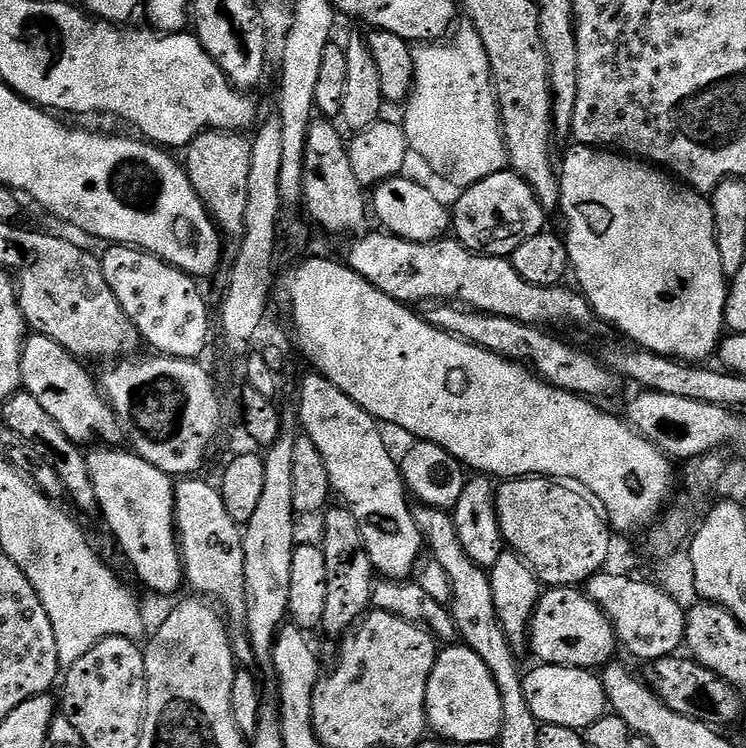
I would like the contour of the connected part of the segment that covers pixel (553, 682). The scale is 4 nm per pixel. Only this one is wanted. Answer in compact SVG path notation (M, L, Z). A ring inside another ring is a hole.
M540 664L533 672L524 672L524 693L526 702L534 718L541 724L553 724L554 726L570 726L577 730L590 727L598 718L602 718L609 711L608 695L604 689L604 681L595 671L587 668L571 668L561 664Z

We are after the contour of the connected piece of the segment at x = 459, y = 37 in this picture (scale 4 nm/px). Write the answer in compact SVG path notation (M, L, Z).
M465 26L464 29L453 31L450 38L443 42L424 42L413 51L414 66L416 74L412 78L412 90L408 93L406 103L403 105L404 120L402 119L402 127L406 138L408 139L409 149L413 153L416 152L437 172L440 176L445 176L452 184L460 184L461 189L466 189L474 182L482 182L482 178L490 178L490 174L498 174L505 171L509 167L508 151L506 150L506 142L504 141L504 127L500 121L500 101L496 99L496 87L492 85L492 71L490 70L490 58L486 54L486 46L482 42L482 38L476 33L476 29L471 26Z

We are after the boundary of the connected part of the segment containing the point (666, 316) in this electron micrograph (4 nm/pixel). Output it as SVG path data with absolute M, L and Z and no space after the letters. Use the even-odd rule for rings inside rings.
M573 143L572 149L564 156L564 164L559 169L560 207L564 212L564 220L568 223L566 243L568 245L568 262L571 271L576 272L575 283L579 291L588 300L593 313L600 316L608 324L613 324L624 336L629 336L633 345L645 348L648 352L656 352L659 356L671 356L681 362L704 362L708 355L717 351L718 345L725 335L724 311L728 301L729 281L722 270L722 258L718 258L718 242L714 230L714 210L712 201L707 195L695 192L687 184L673 178L667 171L653 166L639 158L621 154L615 150L589 148L587 144Z

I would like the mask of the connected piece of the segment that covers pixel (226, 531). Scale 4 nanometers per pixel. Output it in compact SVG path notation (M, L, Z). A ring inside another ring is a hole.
M184 478L176 484L176 534L180 561L184 564L184 578L187 587L196 591L193 593L211 598L233 625L240 626L246 614L242 528L226 511L226 502L222 502L219 487L200 479Z

